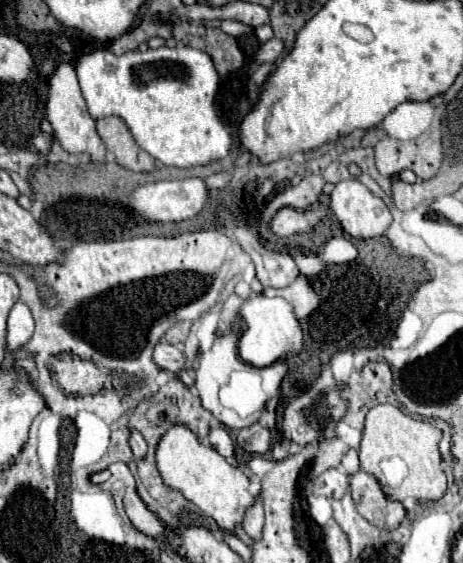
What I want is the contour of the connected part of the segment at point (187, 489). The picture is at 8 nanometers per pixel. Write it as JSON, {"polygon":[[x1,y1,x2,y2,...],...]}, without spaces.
{"polygon":[[175,423,161,435,155,459,165,485,193,501,207,517,213,517,219,527,233,529,237,523,241,523,245,507,253,503,253,495,249,493,249,479,243,475,243,471,233,467,209,443,203,443,185,423]]}

